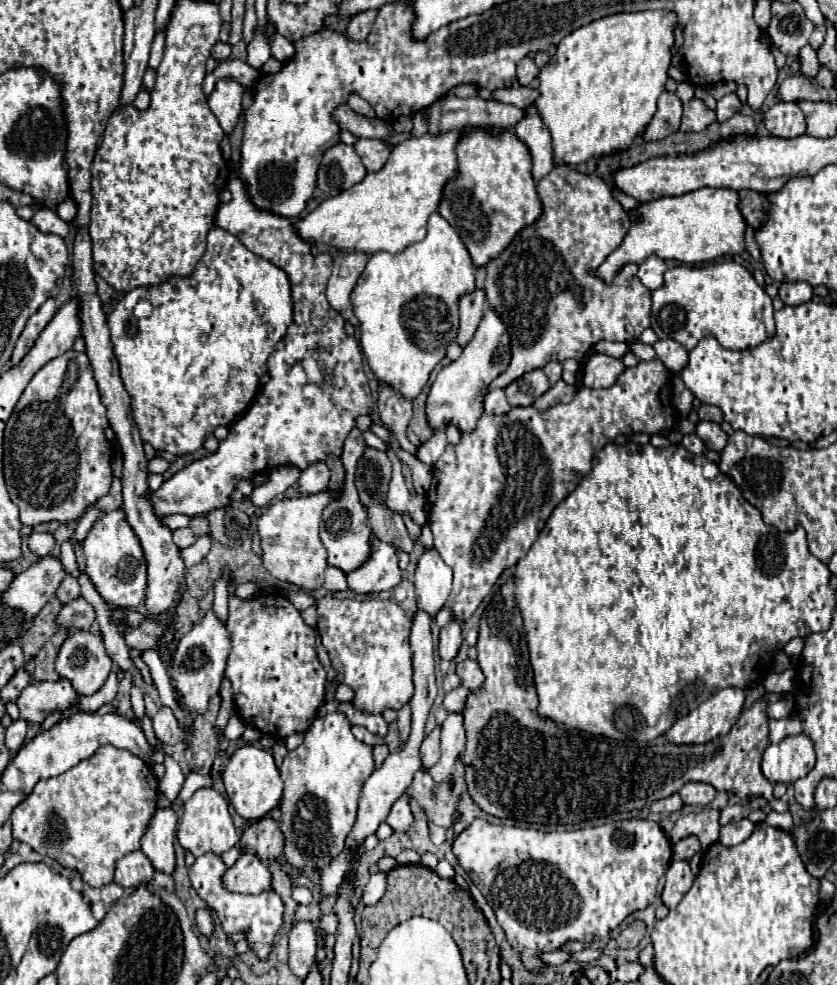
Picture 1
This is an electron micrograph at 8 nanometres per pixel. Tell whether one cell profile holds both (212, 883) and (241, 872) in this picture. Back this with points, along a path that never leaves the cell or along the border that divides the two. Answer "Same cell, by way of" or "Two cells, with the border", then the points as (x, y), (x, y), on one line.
Two cells, with the border (227, 868), (223, 882), (224, 887), (228, 891), (259, 895), (264, 893), (264, 891), (271, 890)

